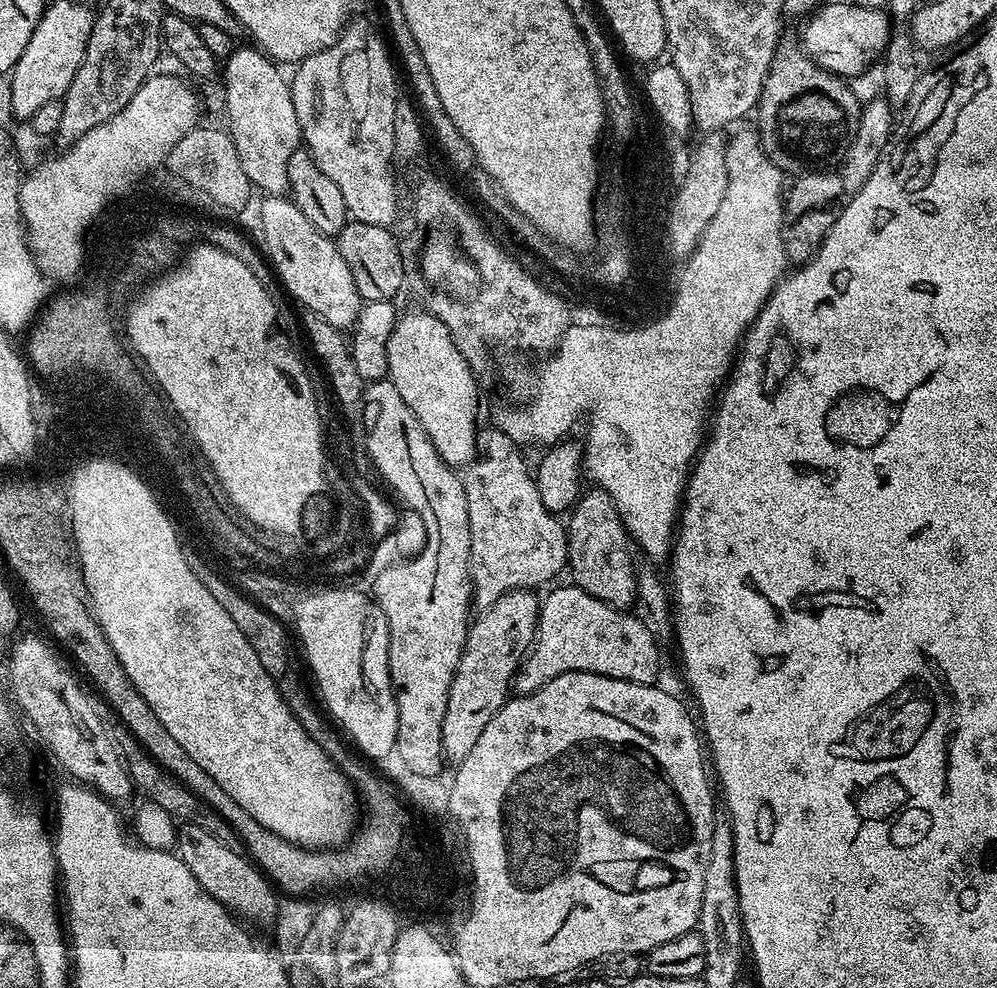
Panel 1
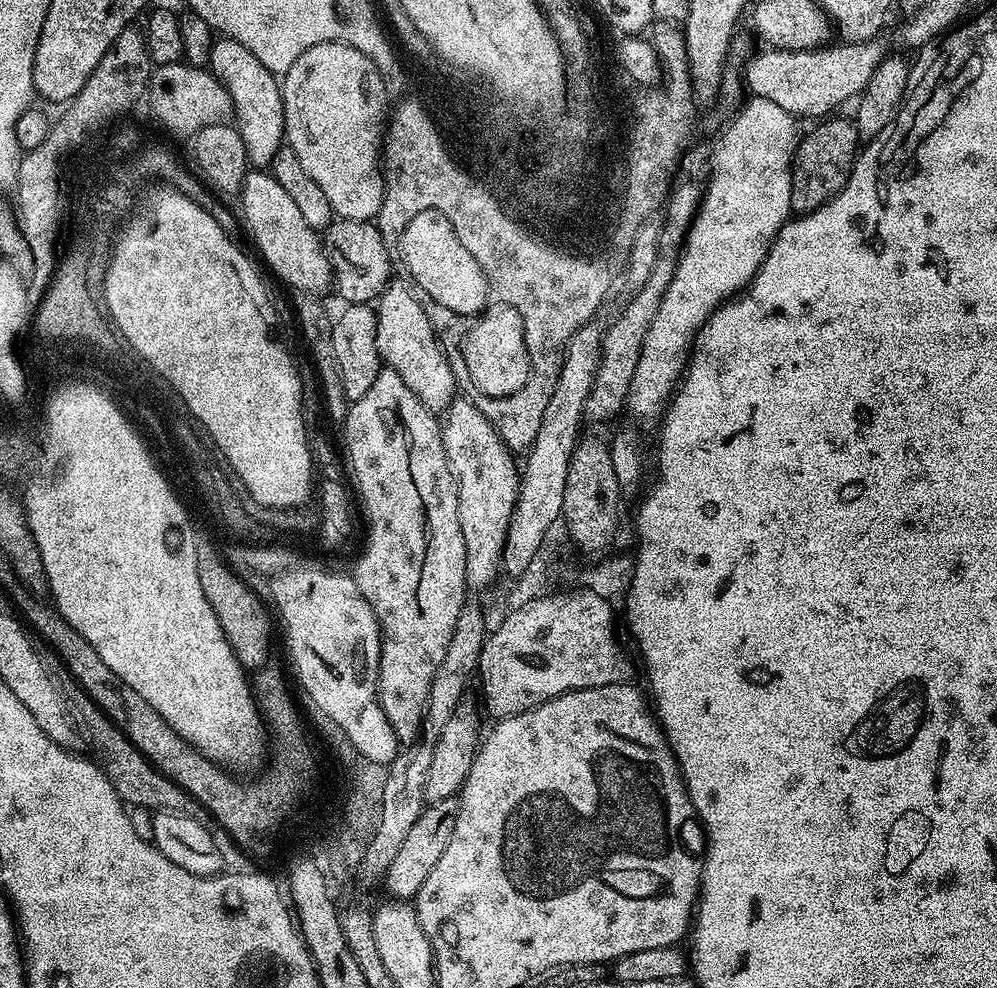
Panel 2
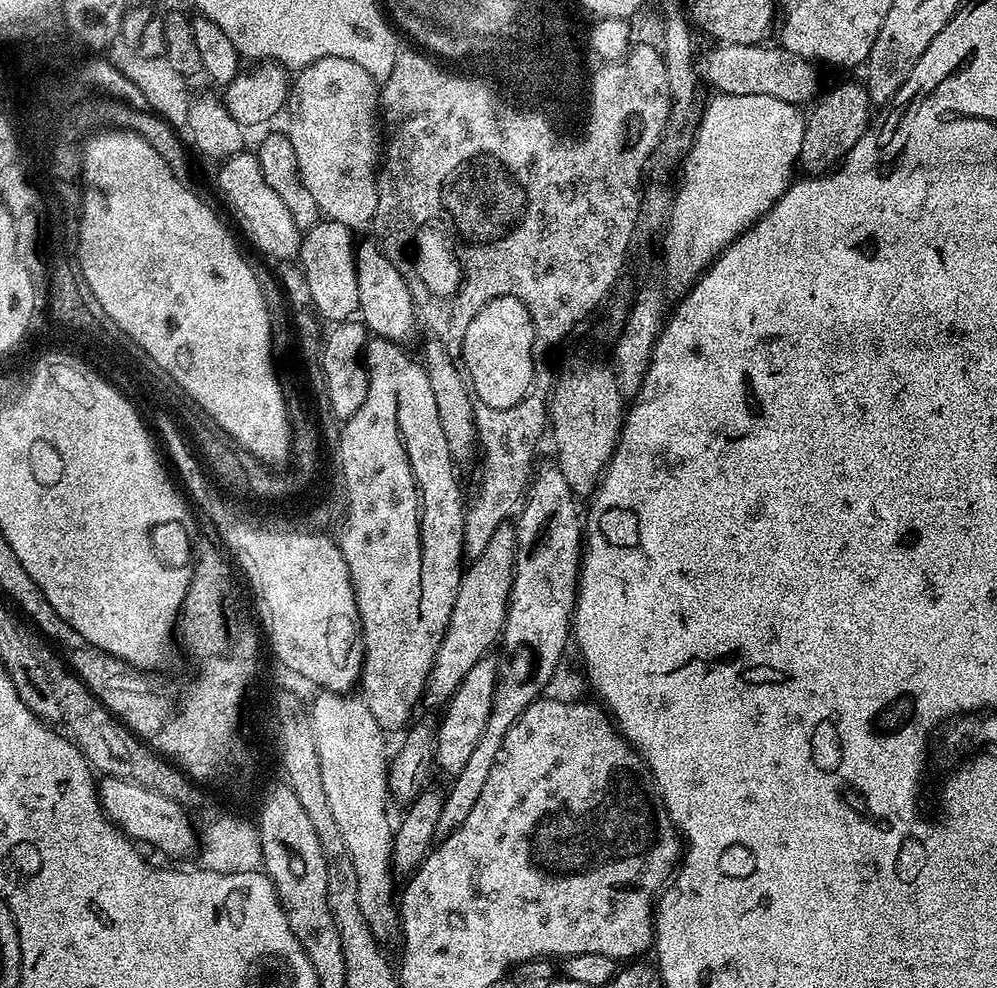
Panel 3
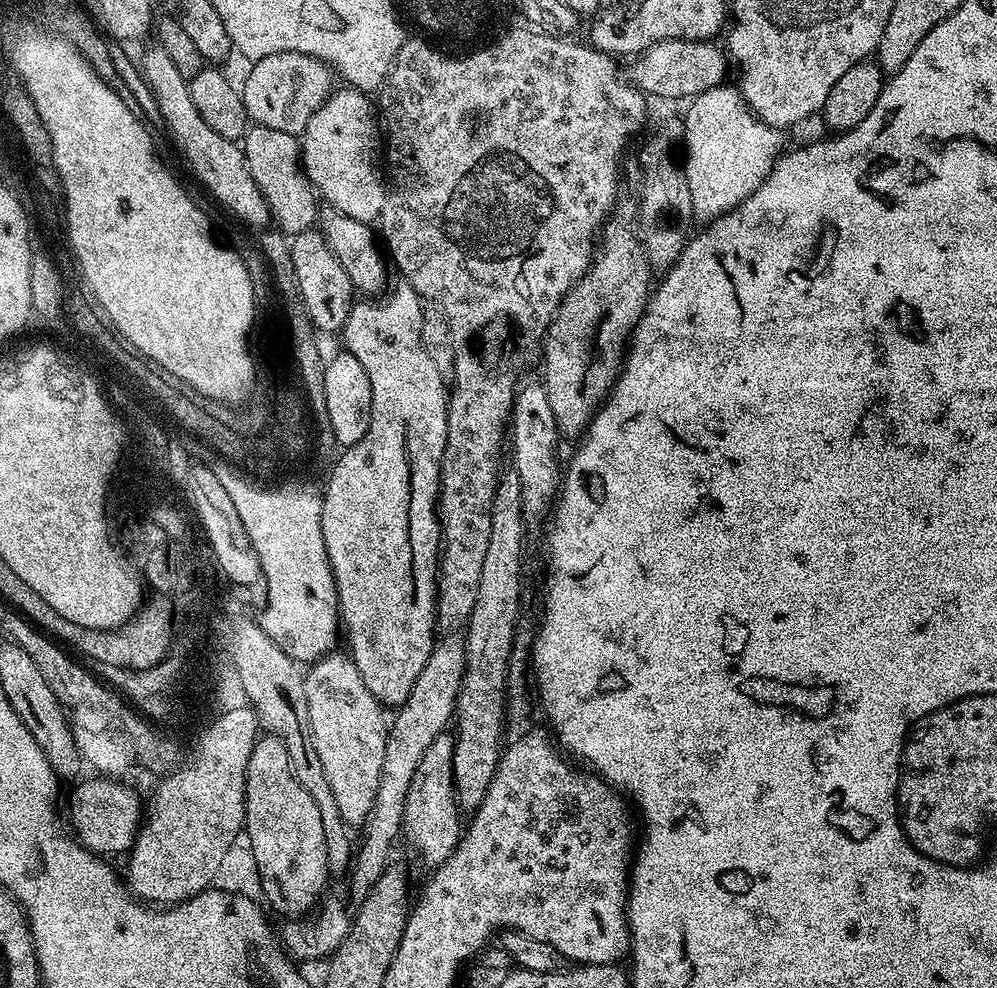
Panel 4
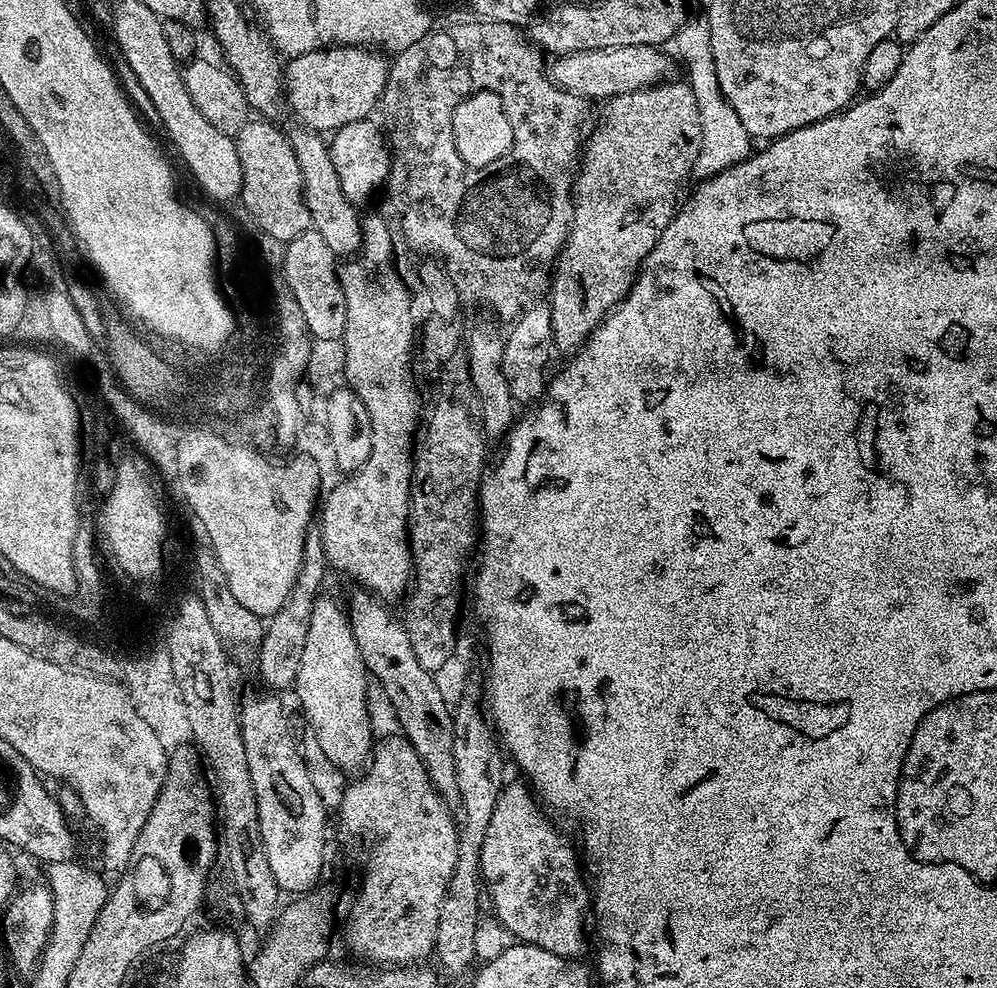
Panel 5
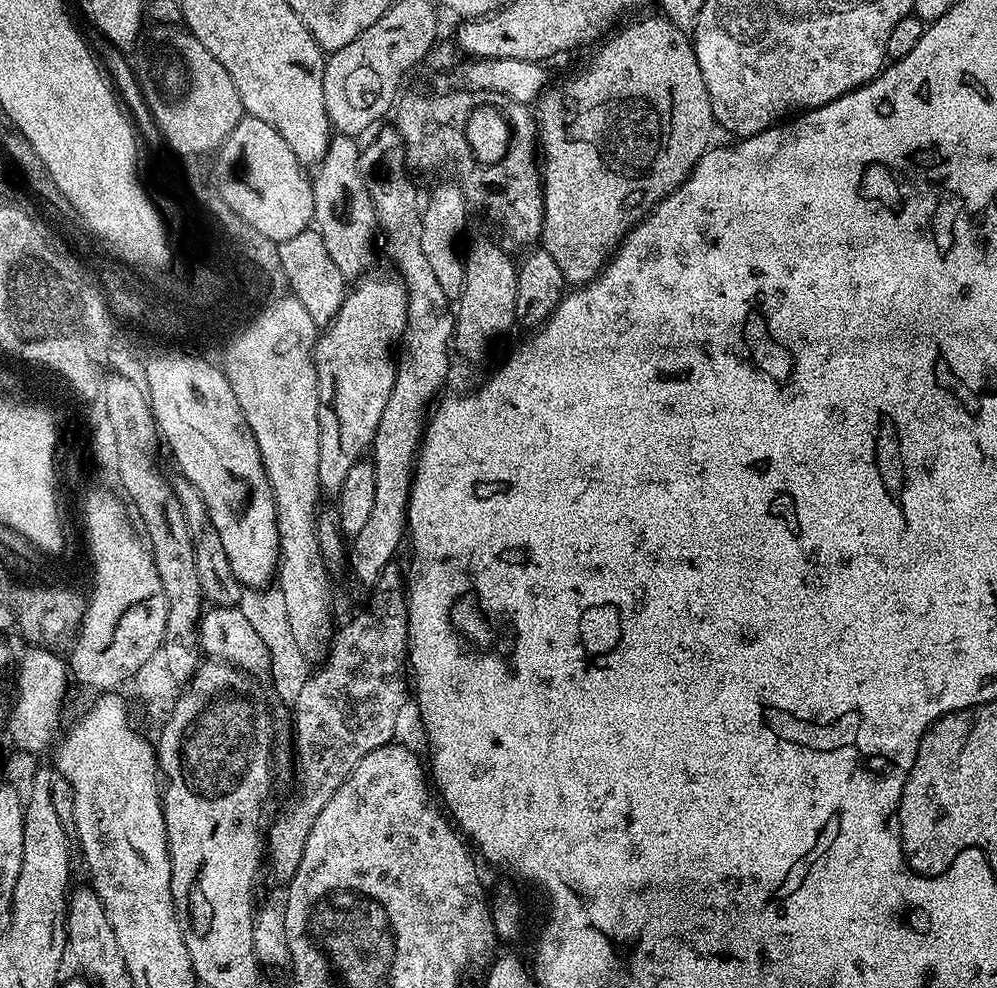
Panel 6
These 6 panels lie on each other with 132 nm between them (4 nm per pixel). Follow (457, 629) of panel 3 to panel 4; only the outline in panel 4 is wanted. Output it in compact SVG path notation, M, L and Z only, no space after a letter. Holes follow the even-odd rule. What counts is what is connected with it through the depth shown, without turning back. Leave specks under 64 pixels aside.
M458 639L444 640L435 645L426 662L422 666L422 674L414 682L410 694L404 704L399 705L396 717L391 717L386 738L386 754L382 758L382 774L378 782L378 794L374 798L374 806L362 821L364 828L364 845L355 849L350 871L347 873L348 888L363 898L368 891L382 878L384 869L389 867L388 855L392 852L392 843L401 835L404 827L404 807L406 794L410 790L410 782L418 770L418 762L422 762L422 754L449 727L456 711L456 699L464 677L464 646Z

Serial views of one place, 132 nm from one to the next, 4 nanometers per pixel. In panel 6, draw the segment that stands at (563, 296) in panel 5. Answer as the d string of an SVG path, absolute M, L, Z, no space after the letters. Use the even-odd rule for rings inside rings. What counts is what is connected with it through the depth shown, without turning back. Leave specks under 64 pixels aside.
M663 14L655 15L641 15L636 18L641 20L617 36L609 35L589 58L589 68L553 88L551 85L534 104L538 167L544 185L544 228L539 243L558 262L568 286L591 284L628 231L688 179L692 167L713 143L710 94L706 94L689 33L678 30Z

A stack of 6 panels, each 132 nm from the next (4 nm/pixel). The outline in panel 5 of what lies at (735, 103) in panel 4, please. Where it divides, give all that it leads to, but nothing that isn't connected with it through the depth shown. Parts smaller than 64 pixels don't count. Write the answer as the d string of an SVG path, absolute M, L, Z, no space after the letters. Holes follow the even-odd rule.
M707 19L685 20L676 32L675 44L685 66L688 67L686 82L694 90L694 98L698 98L698 114L702 122L702 148L696 159L694 172L700 178L717 176L722 170L745 160L753 151L754 140L749 136L746 126L742 126L738 114L734 114L734 106L730 106L730 102L720 92L718 70L714 70L714 54L710 46L710 26Z

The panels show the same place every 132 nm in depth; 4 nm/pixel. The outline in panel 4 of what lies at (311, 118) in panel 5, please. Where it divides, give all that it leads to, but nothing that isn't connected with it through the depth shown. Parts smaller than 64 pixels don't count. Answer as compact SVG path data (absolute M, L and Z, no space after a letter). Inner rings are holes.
M297 52L270 54L266 58L255 61L249 68L252 69L248 72L248 81L242 84L244 108L248 112L249 121L261 128L282 130L293 134L303 133L304 127L310 122L310 118L334 91L334 83L332 84L333 69L306 54L298 54Z

